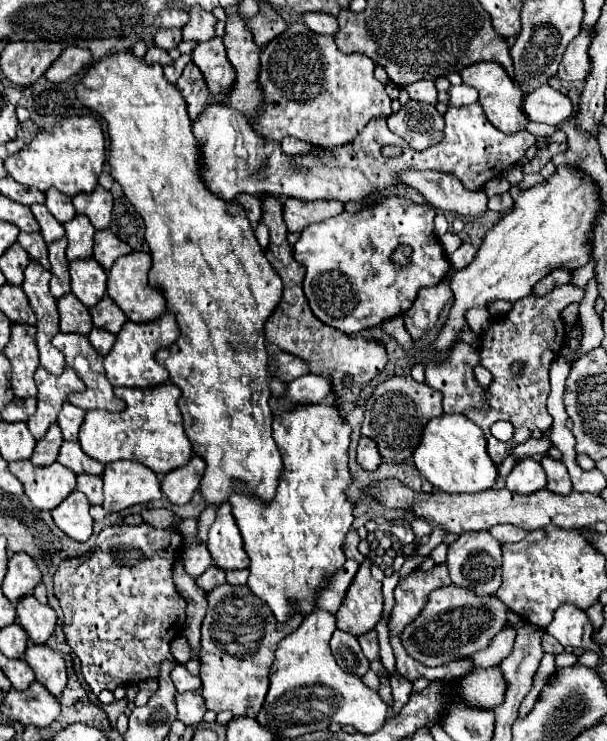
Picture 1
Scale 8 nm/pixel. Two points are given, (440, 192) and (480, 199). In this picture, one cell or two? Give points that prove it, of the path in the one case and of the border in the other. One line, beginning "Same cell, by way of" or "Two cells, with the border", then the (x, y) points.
Same cell, by way of (440, 197)

